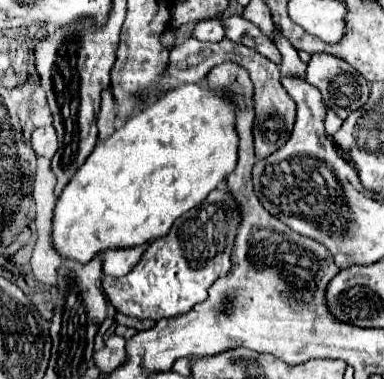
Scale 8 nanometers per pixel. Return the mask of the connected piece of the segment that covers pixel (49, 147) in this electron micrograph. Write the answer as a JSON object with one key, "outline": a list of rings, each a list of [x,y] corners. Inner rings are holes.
{"outline":[[[40,126],[32,134],[32,148],[38,156],[52,158],[54,150],[58,150],[58,138],[54,134],[54,126]]]}

